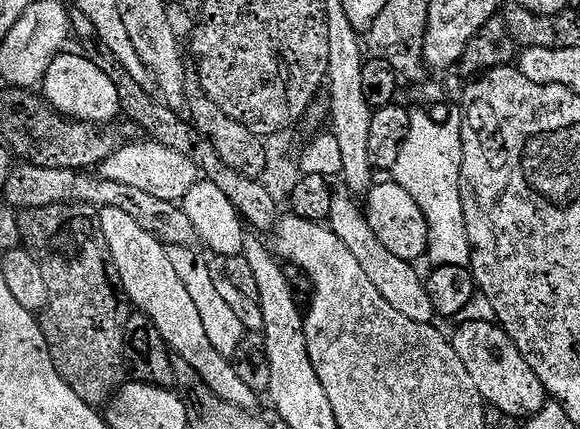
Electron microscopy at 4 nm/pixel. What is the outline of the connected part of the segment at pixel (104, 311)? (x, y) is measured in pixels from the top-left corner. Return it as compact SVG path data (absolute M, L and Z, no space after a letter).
M71 202L22 210L19 211L17 220L23 249L27 250L38 268L42 268L42 280L46 280L48 305L44 307L38 321L46 336L54 368L62 376L62 380L70 384L70 388L80 390L80 394L88 394L84 402L93 408L103 407L103 394L109 388L119 390L126 381L124 328L130 313L128 295L124 293L120 282L84 282L84 232L90 232L84 228L97 217L97 211L93 207Z

